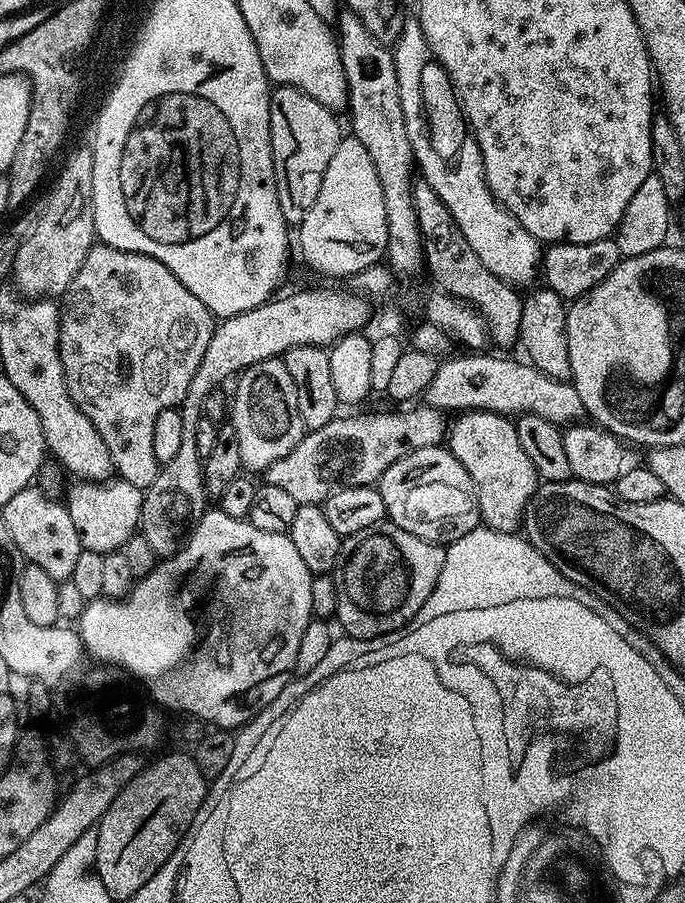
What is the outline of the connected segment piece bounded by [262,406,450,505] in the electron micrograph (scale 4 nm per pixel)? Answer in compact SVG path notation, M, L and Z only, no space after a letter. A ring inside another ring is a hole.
M419 407L412 408L409 412L376 412L373 416L337 415L335 420L326 422L326 426L313 432L305 431L304 437L298 442L298 446L294 446L294 450L290 450L290 454L278 458L278 462L264 469L263 483L286 490L286 494L290 494L290 498L294 498L297 504L318 505L323 505L325 498L339 488L375 485L380 475L394 466L394 462L398 462L398 458L402 458L407 452L435 448L445 439L450 427L449 417L438 408Z

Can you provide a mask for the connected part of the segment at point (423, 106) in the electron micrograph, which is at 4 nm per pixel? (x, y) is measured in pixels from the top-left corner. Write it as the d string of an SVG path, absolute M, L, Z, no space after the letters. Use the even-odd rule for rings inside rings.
M405 23L402 34L396 39L392 48L392 57L398 70L398 90L402 98L402 114L406 118L406 134L410 138L412 147L412 159L419 175L442 198L446 210L454 218L458 230L462 230L462 238L466 238L466 243L470 245L470 250L478 254L478 262L490 270L499 280L506 281L513 286L520 284L535 285L542 272L542 245L530 234L530 230L522 230L522 222L514 218L502 207L494 198L494 194L488 188L488 183L484 177L484 163L482 162L482 150L476 141L476 135L468 127L468 121L464 118L464 111L460 108L460 101L456 99L453 93L446 91L440 98L444 104L440 105L438 110L431 106L430 100L424 93L424 71L430 65L430 53L428 43L422 34L419 23Z

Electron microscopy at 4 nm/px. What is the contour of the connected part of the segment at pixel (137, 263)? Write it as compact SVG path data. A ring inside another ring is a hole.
M99 242L92 245L91 250L86 254L86 262L82 262L78 274L74 274L74 280L64 291L59 310L60 357L64 367L66 386L70 390L70 398L74 398L74 402L82 410L82 414L86 414L86 418L90 418L94 430L98 430L98 434L102 434L102 442L106 442L106 450L110 450L112 467L118 473L119 479L141 486L152 484L161 469L160 463L154 458L154 418L158 418L158 414L162 414L162 410L175 408L183 401L187 386L190 385L194 372L198 370L199 363L202 362L211 340L214 329L212 313L208 311L205 304L198 302L198 298L194 298L194 294L190 294L190 290L186 290L186 286L182 286L182 282L178 282L178 278L174 278L174 274L169 268L162 266L162 262L141 252L118 250L114 246Z

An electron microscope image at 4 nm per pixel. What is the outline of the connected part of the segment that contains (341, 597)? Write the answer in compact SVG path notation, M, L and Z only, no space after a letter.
M381 522L366 530L358 530L358 534L343 537L336 567L330 576L336 583L334 616L344 627L343 635L354 640L377 640L379 636L390 636L411 624L418 610L422 610L426 598L430 598L438 582L438 574L442 574L444 553L441 545L431 544L429 540L418 538L391 522Z

